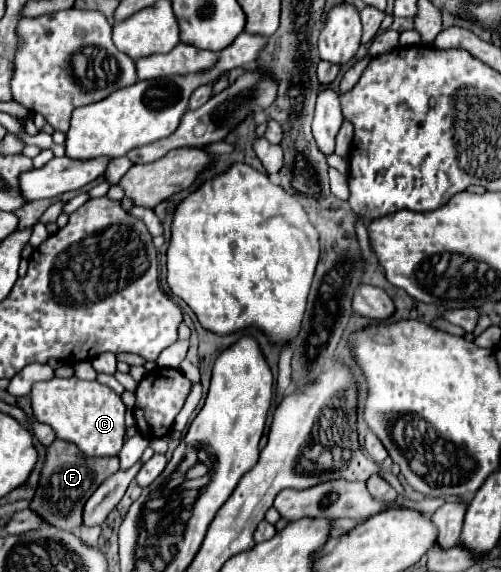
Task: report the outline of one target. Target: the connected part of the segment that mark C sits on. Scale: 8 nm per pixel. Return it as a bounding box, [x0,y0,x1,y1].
[31,378,125,456]

